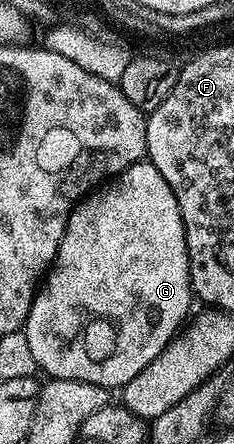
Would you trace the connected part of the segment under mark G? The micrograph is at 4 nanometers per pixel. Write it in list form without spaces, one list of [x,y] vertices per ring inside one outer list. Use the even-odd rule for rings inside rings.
[[[150,161],[135,163],[129,169],[122,171],[120,175],[114,176],[106,185],[100,186],[80,199],[71,211],[63,230],[61,245],[55,254],[55,262],[51,264],[39,290],[35,292],[35,300],[29,309],[29,317],[25,324],[27,347],[31,350],[36,365],[44,371],[44,376],[52,379],[85,381],[108,389],[114,389],[114,387],[122,389],[129,381],[133,381],[133,377],[137,377],[137,373],[141,373],[141,369],[145,369],[145,365],[152,363],[167,348],[168,343],[176,338],[177,332],[188,318],[187,310],[190,309],[191,303],[193,304],[193,292],[189,277],[189,253],[185,241],[185,225],[181,221],[181,209],[177,205],[177,197],[173,197],[173,189],[169,189],[169,181],[165,181],[165,177],[157,173],[157,169]]]

